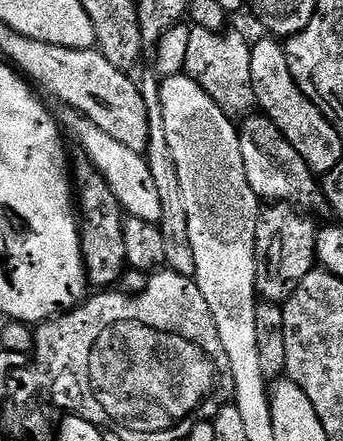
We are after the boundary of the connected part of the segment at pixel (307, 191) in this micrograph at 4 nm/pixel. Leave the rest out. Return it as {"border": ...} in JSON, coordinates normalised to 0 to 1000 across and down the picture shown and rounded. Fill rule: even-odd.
{"border":[[[720,259],[694,288],[694,308],[700,349],[711,354],[711,392],[723,401],[723,420],[735,420],[735,438],[746,438],[755,454],[851,460],[918,490],[953,485],[950,451],[939,442],[939,426],[918,390],[904,385],[886,356],[875,356],[863,338],[851,338],[840,311],[816,302],[810,286],[778,261]]]}

